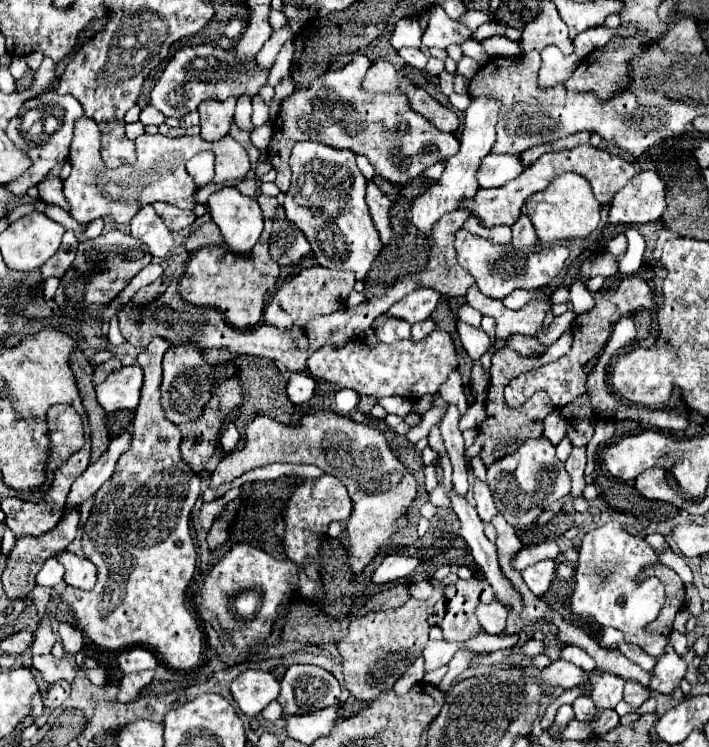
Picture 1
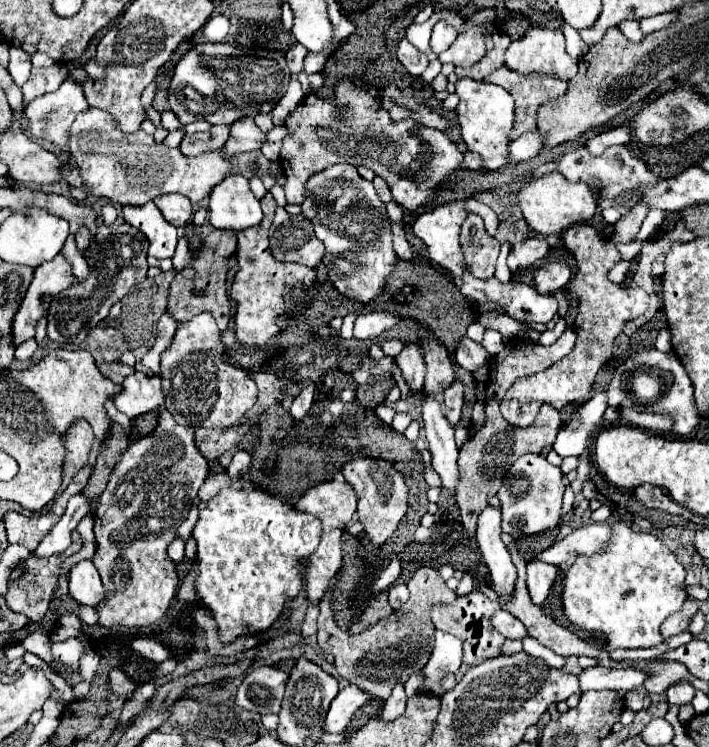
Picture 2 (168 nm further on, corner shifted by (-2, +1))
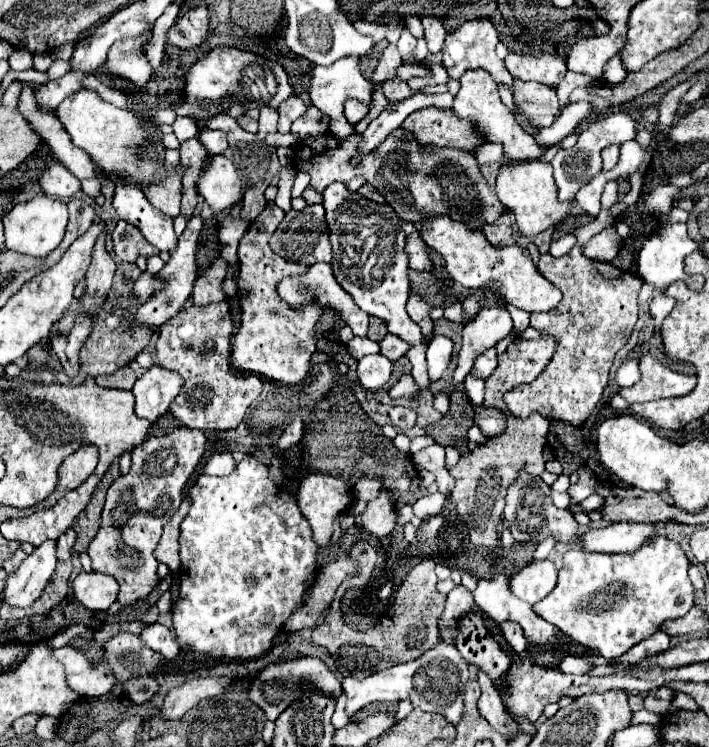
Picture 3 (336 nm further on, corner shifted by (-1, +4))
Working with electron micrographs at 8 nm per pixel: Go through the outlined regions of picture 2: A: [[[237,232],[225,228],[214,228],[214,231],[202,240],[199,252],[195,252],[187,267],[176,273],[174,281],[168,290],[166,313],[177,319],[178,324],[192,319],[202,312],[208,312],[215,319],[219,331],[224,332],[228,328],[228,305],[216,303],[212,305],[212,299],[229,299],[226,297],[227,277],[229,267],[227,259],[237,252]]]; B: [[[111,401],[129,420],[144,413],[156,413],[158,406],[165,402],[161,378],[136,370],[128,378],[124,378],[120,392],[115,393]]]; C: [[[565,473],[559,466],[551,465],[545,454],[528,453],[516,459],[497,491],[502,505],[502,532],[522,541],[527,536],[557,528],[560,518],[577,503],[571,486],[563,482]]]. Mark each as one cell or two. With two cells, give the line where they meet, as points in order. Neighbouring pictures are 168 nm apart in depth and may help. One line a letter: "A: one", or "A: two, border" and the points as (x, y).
A: one
B: one
C: two, border (566, 486), (561, 497), (562, 503), (559, 509), (561, 516)

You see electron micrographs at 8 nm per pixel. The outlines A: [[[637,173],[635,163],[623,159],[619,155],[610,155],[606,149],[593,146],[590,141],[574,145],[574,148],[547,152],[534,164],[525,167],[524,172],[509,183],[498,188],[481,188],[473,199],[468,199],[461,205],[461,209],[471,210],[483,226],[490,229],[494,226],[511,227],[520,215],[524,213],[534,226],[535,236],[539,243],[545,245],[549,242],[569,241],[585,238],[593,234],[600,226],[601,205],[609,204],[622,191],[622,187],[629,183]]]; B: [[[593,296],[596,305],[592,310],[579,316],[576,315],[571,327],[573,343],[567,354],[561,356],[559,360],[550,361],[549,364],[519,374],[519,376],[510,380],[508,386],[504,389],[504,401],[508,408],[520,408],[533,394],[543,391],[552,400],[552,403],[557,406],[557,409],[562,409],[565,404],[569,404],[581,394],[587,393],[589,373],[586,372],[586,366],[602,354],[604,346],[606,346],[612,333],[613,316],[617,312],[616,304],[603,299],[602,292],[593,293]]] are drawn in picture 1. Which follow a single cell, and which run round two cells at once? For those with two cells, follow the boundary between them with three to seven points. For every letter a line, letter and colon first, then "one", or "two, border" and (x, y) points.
A: two, border (600, 205), (585, 179), (574, 172), (567, 172), (531, 195), (521, 207), (523, 212)
B: one

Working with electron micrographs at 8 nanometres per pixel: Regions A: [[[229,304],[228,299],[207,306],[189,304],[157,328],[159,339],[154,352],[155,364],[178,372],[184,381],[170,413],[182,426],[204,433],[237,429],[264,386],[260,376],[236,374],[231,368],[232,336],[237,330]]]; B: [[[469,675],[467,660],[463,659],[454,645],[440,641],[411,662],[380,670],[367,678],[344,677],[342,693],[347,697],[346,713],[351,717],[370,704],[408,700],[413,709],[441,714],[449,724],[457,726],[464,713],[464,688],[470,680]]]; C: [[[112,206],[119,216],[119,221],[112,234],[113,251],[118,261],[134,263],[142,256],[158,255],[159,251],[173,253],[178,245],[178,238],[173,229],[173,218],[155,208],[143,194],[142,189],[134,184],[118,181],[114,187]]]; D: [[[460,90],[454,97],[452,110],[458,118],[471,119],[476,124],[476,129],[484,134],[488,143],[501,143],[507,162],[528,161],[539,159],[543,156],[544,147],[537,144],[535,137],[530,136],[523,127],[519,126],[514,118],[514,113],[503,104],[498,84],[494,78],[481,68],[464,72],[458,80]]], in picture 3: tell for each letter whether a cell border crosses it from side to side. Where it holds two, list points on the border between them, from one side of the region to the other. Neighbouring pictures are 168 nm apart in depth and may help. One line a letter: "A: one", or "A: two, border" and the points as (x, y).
A: one
B: one
C: two, border (120, 219), (122, 218), (131, 223), (158, 251)
D: one

